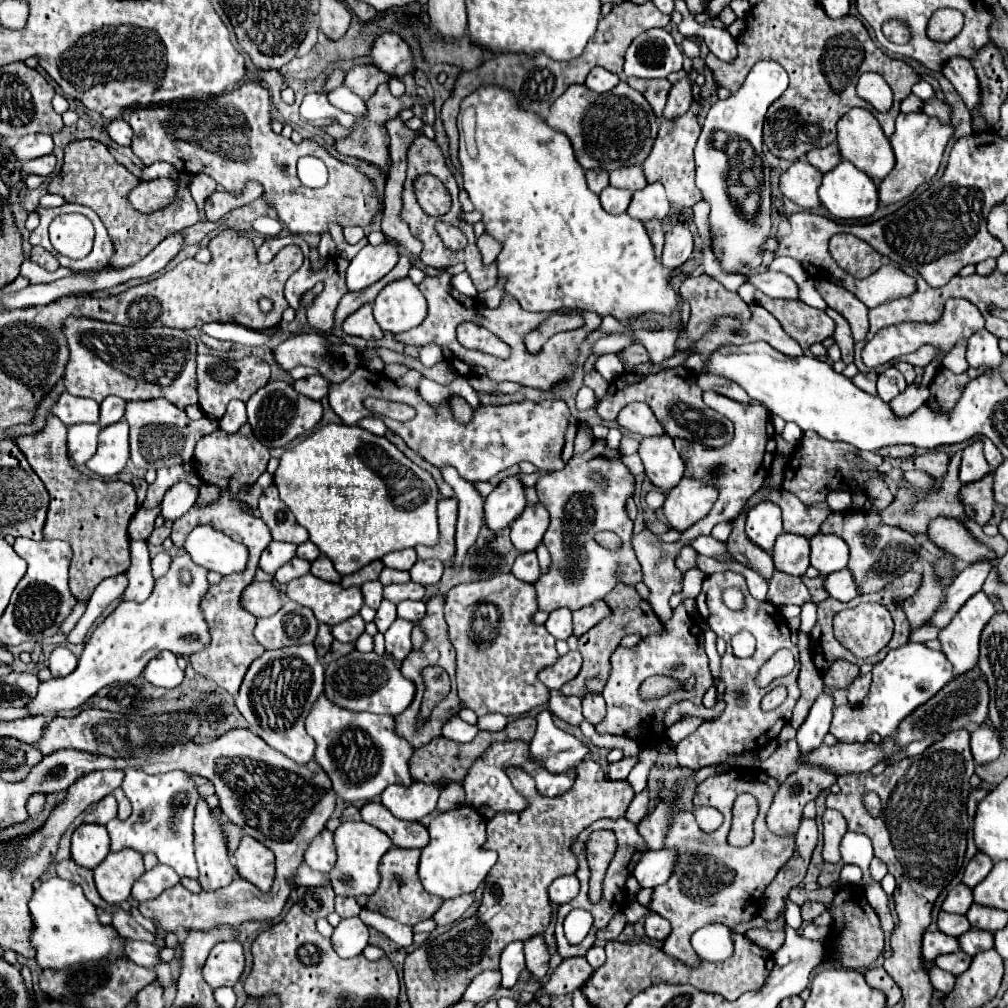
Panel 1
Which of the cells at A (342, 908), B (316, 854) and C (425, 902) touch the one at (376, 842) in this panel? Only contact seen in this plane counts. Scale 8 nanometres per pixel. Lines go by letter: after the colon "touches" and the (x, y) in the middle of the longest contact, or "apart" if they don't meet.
A: touches (346, 896)
B: touches (335, 852)
C: touches (379, 874)

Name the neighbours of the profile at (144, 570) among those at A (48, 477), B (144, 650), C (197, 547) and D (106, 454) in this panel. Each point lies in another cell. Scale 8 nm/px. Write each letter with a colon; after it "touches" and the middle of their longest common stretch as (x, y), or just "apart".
A: touches (130, 556)
B: touches (145, 599)
C: apart
D: apart

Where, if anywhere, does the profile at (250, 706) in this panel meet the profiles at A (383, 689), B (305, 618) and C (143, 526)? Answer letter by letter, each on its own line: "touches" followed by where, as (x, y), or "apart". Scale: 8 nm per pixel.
A: touches (324, 679)
B: touches (289, 645)
C: apart

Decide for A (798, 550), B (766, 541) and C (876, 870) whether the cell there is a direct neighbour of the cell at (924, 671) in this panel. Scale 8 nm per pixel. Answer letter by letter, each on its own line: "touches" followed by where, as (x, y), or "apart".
A: apart
B: apart
C: apart

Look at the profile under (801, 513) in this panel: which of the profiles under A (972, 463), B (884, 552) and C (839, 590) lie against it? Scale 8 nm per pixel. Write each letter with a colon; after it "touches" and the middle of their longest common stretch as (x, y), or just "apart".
A: apart
B: touches (823, 521)
C: apart

